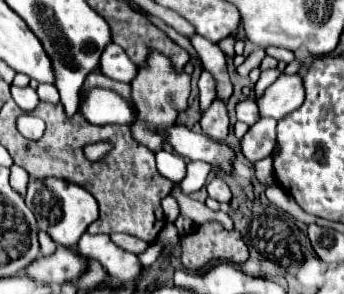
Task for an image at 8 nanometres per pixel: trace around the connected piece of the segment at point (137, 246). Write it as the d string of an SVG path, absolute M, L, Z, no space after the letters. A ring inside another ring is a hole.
M110 234L110 240L118 248L122 248L126 252L132 252L132 254L140 254L140 252L144 252L148 248L148 242L136 238L136 236L130 236L130 234Z

